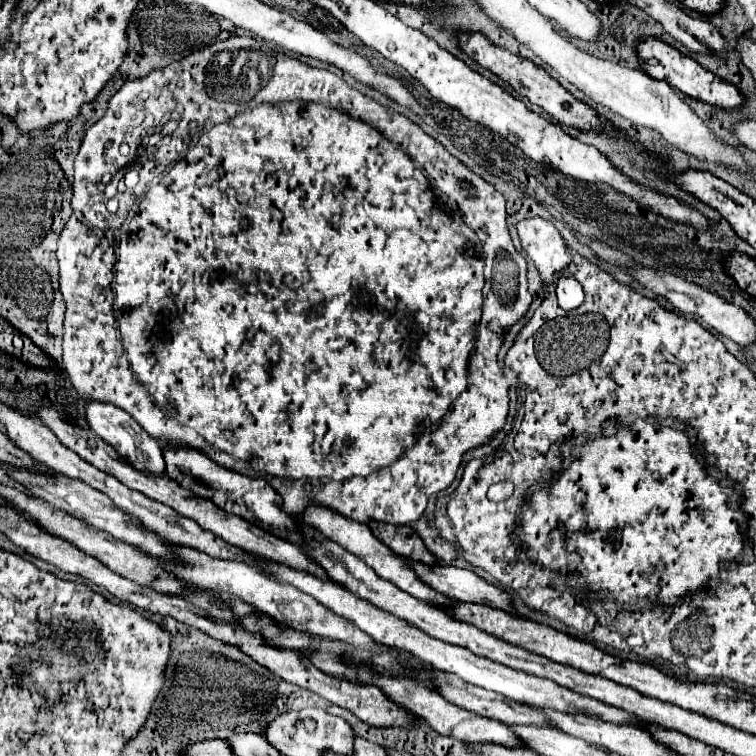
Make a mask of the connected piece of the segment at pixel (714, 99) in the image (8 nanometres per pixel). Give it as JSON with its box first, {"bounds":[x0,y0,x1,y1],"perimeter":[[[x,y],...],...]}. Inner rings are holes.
{"bounds":[638,39,746,111],"perimeter":[[[644,39],[642,43],[638,43],[638,57],[640,57],[640,67],[654,79],[660,79],[660,81],[666,81],[668,85],[680,89],[682,93],[702,101],[702,103],[708,103],[708,105],[714,105],[718,109],[724,109],[724,111],[732,111],[732,109],[740,109],[746,105],[746,97],[742,95],[740,89],[736,89],[736,85],[716,77],[714,73],[706,71],[698,61],[694,61],[692,57],[686,57],[682,55],[678,49],[666,45],[664,41],[660,39]]]}

